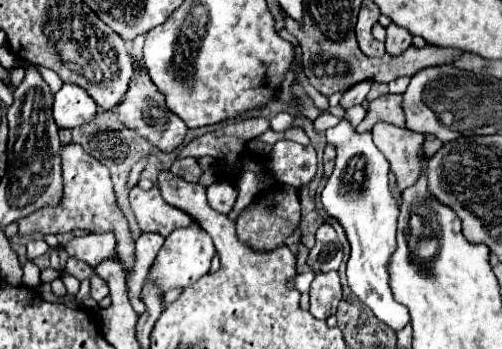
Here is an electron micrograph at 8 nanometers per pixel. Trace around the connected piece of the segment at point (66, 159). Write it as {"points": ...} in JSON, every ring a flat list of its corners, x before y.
{"points":[[68,144,62,146,62,178,64,178,64,200,60,206,42,208,34,214,18,220,20,234,40,232,40,234,60,234,60,232,72,232,76,228,82,228,90,234,104,234,112,232,116,238,116,260,124,266,124,270,132,270,134,266,134,240,128,230,128,220,124,218,116,194,114,184,110,180,110,172,106,166,102,166,96,158,90,158,80,146]]}

